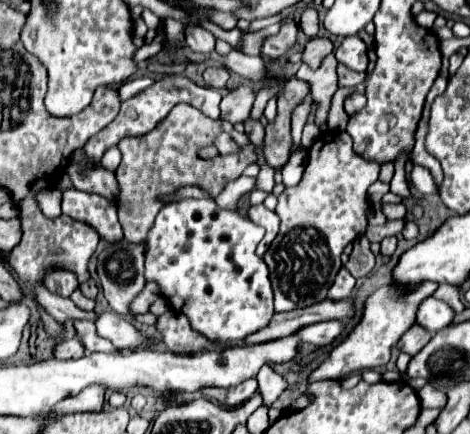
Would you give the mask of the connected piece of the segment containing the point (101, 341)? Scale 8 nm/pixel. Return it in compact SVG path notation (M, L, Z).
M73 321L74 327L76 327L76 333L80 335L86 351L106 351L106 353L114 353L116 347L112 343L108 343L104 337L98 335L94 323L90 321Z

